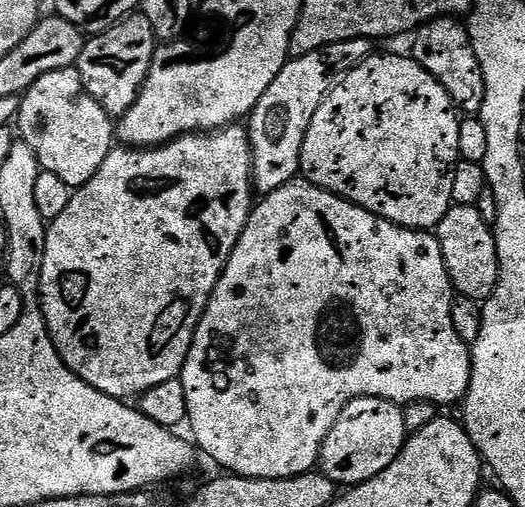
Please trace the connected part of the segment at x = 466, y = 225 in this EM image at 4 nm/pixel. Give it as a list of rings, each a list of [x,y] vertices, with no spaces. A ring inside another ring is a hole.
[[[450,207],[447,215],[437,223],[435,235],[443,250],[443,262],[454,289],[460,295],[478,302],[488,300],[497,285],[501,267],[497,261],[497,237],[494,229],[483,222],[477,207]]]

